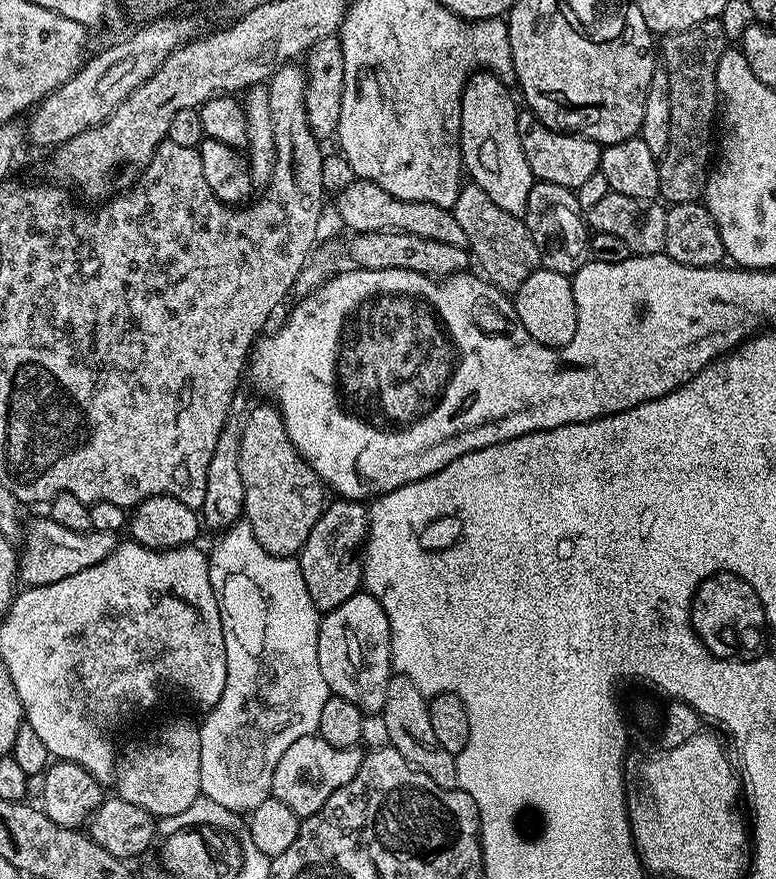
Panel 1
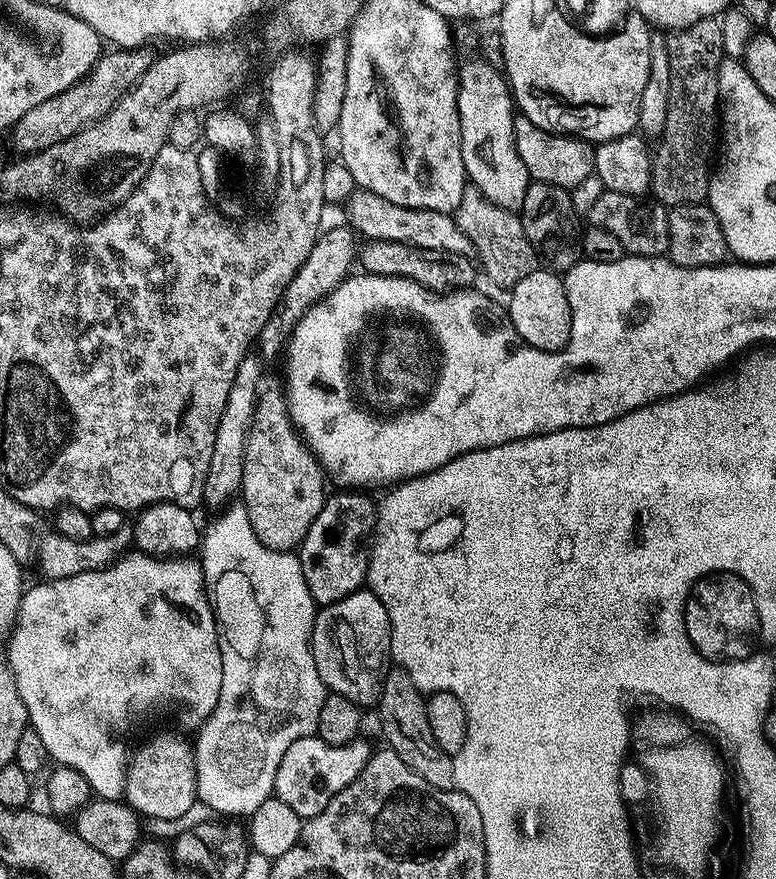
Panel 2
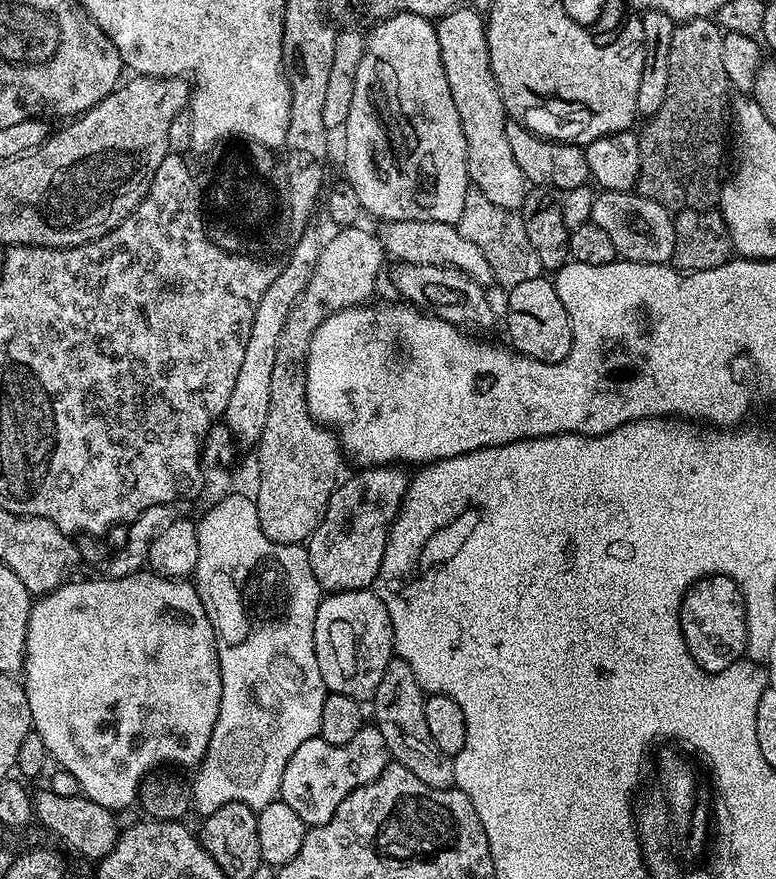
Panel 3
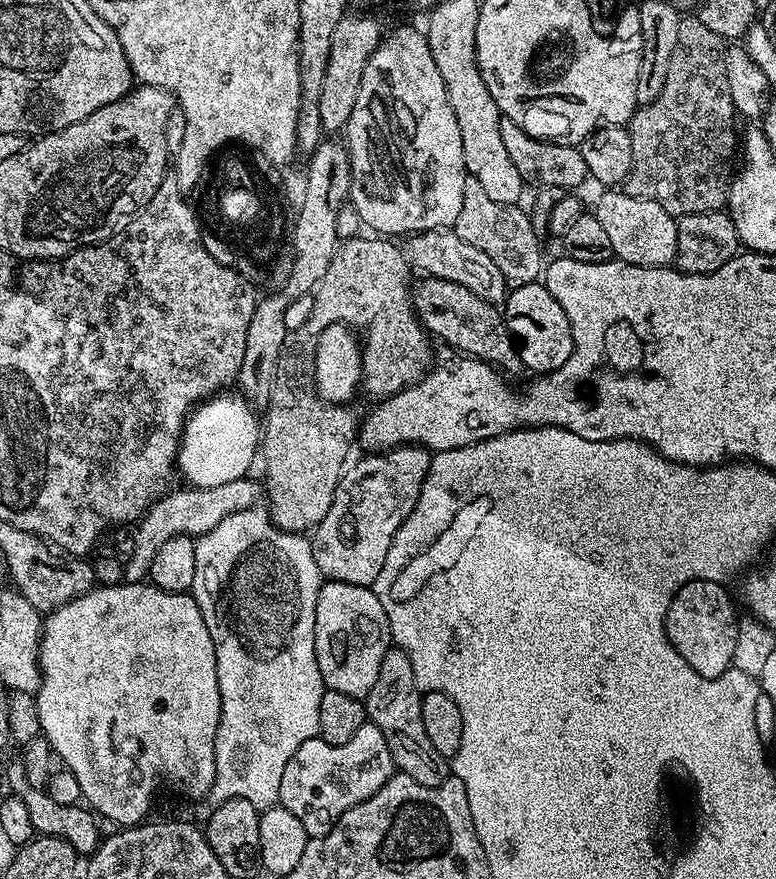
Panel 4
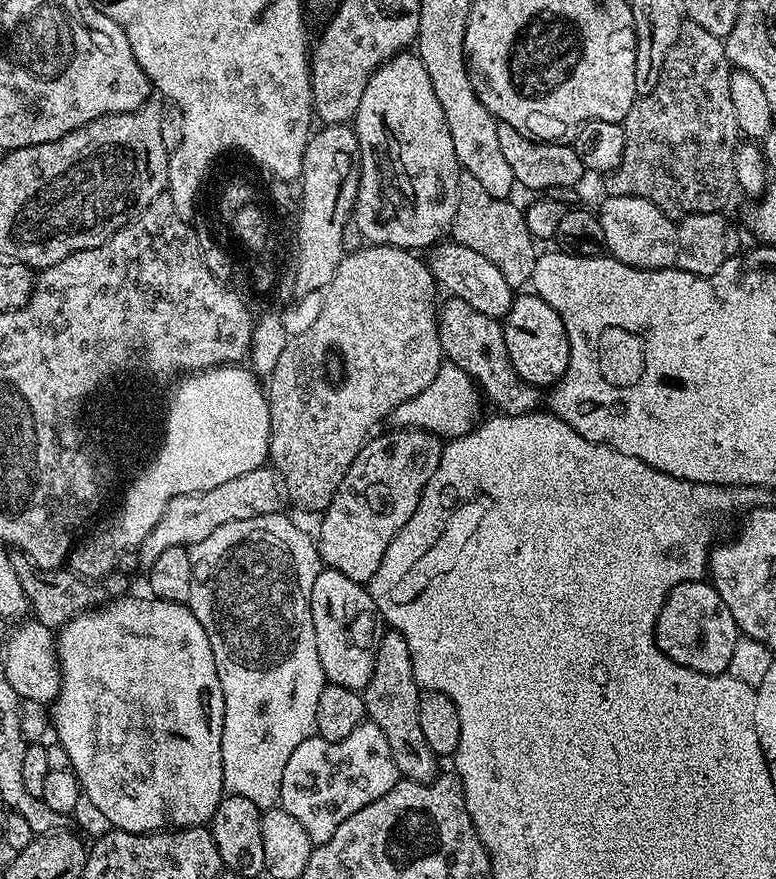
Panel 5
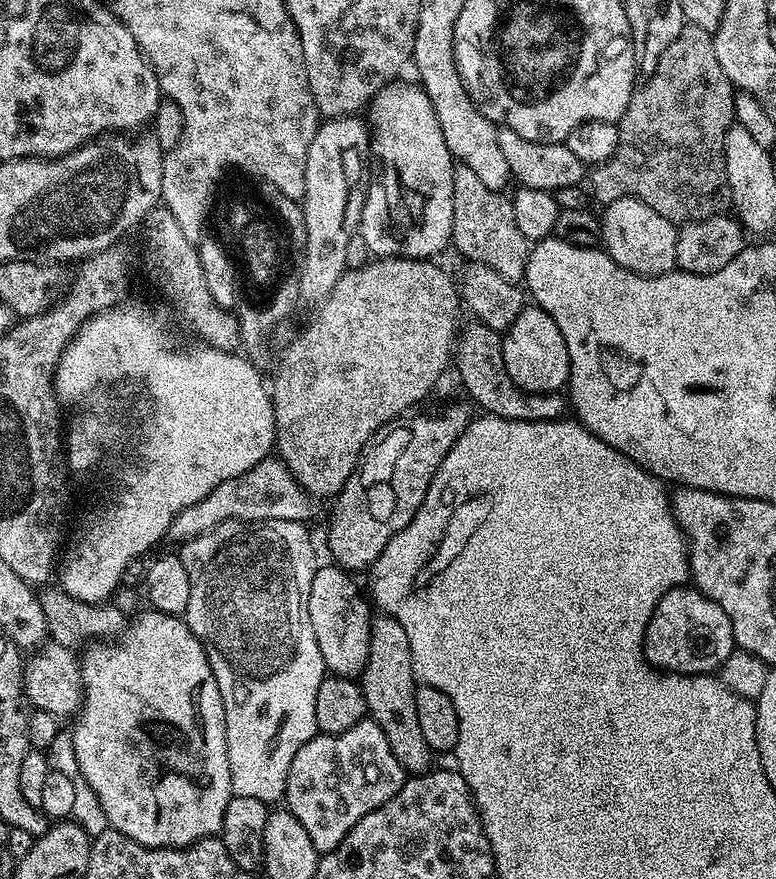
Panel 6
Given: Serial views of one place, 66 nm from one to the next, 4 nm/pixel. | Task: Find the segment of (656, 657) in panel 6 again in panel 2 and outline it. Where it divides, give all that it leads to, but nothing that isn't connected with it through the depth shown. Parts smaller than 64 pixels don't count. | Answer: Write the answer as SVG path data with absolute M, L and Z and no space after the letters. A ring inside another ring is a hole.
M718 572L704 576L689 590L685 603L685 632L690 644L713 662L746 660L753 655L752 643L758 637L758 614L754 594L741 576Z

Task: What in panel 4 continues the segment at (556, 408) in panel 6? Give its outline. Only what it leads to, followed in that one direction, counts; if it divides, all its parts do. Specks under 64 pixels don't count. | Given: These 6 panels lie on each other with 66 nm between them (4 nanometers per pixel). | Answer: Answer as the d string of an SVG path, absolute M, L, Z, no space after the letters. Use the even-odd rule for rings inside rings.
M433 276L421 281L420 285L412 288L412 307L420 317L420 323L436 340L445 340L450 347L465 352L465 357L480 360L505 373L521 371L520 357L516 354L512 336L497 305L486 303L478 298L478 294L470 294L470 290L458 282L439 280Z

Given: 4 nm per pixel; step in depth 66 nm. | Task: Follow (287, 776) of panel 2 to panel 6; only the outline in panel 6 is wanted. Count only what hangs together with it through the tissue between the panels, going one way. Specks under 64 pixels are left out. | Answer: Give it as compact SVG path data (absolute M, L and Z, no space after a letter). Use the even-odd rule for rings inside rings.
M370 718L358 721L350 730L337 736L317 734L294 754L290 774L286 778L283 803L302 822L310 842L323 854L334 850L350 834L350 830L370 810L378 810L382 802L390 802L404 785L406 773L394 758L386 734Z

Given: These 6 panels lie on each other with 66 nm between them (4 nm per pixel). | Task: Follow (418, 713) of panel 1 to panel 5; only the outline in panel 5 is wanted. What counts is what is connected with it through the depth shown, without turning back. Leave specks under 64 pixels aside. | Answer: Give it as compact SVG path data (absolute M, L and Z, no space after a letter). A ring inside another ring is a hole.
M385 631L384 637L378 641L374 674L370 674L370 682L362 689L364 710L371 724L378 726L378 730L386 734L394 766L398 766L401 777L431 784L441 775L442 768L441 761L434 750L430 750L430 745L422 735L422 725L418 718L421 691L420 683L414 678L414 666L410 658L410 646L406 646L406 638L402 638L400 632Z

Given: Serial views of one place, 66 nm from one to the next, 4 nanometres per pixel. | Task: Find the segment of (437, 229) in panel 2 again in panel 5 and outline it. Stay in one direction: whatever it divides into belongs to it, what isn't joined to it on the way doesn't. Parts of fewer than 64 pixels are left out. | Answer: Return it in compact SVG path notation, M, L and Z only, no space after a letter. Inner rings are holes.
M441 242L427 253L426 263L437 285L443 291L445 288L449 297L470 302L474 310L482 310L482 314L486 314L492 320L500 320L510 310L514 290L510 282L502 278L502 270L498 270L498 266L490 262L490 258L482 258L482 254L455 242Z

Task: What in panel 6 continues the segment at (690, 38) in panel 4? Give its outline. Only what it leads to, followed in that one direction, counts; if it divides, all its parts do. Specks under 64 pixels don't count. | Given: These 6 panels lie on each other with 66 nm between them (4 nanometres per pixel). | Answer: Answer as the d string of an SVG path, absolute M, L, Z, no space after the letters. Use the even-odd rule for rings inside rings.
M685 23L682 34L678 34L678 38L674 38L674 42L670 42L670 46L666 46L666 50L658 58L658 70L654 70L650 79L643 81L633 91L630 102L618 121L618 146L614 150L614 154L606 162L595 165L590 172L590 184L592 180L590 192L595 203L597 200L597 205L609 204L623 196L636 196L642 202L646 202L646 206L658 210L658 214L662 214L662 218L666 218L671 224L677 226L687 224L690 220L705 220L711 216L719 216L729 207L730 197L728 194L728 179L726 178L724 139L729 130L734 127L736 97L731 82L726 78L726 70L722 70L722 65L718 62L718 54L714 54L712 37L713 33L702 30L693 24Z

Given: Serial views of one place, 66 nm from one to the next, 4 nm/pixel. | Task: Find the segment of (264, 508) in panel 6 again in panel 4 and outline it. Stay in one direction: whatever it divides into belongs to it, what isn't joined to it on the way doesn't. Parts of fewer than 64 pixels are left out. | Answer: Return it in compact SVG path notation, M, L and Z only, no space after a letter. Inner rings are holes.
M252 478L235 480L234 482L222 482L222 486L210 486L209 488L194 488L191 486L177 487L160 499L155 500L148 507L148 511L140 517L135 525L136 532L131 533L134 542L134 556L128 564L124 565L124 580L130 584L141 583L147 577L150 570L150 562L154 562L154 554L169 538L175 536L191 536L199 538L205 536L222 518L238 510L257 507L262 496L262 488L252 481Z

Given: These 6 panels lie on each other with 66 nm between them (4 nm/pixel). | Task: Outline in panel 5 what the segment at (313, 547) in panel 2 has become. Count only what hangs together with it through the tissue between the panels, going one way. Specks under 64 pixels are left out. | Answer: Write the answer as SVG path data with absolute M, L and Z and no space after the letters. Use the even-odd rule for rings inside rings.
M396 428L384 440L369 439L354 458L350 470L342 478L330 506L320 520L320 536L316 548L325 565L338 574L346 574L354 582L367 585L382 566L386 546L410 522L410 514L418 510L422 490L430 482L430 474L438 470L445 441L425 428Z

